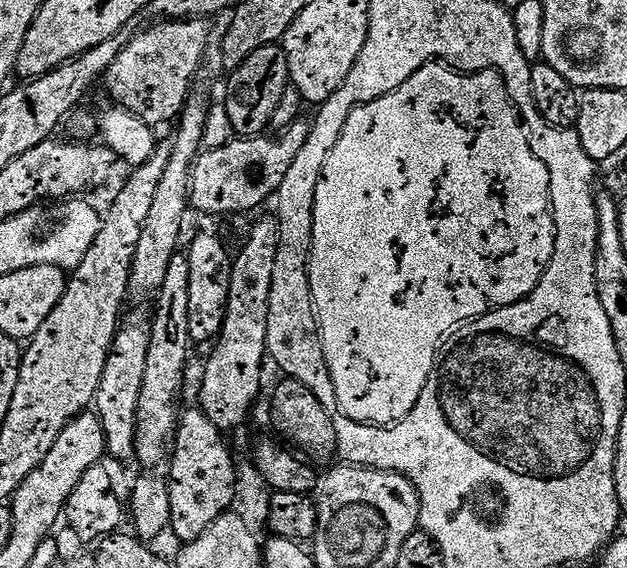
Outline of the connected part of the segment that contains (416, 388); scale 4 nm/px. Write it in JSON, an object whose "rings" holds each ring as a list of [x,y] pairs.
{"rings":[[[429,67],[424,73],[425,77],[418,76],[417,82],[406,83],[386,94],[387,99],[381,99],[381,105],[373,103],[373,109],[365,109],[361,105],[361,113],[347,119],[340,137],[333,142],[333,149],[325,158],[314,193],[307,271],[317,316],[317,331],[330,369],[331,382],[335,385],[339,410],[349,416],[350,422],[359,425],[381,427],[386,424],[385,417],[404,419],[410,416],[421,399],[421,392],[425,390],[421,381],[425,381],[425,373],[429,373],[430,361],[434,359],[433,354],[439,351],[441,339],[449,336],[450,329],[459,321],[484,318],[498,311],[504,302],[513,302],[521,294],[526,294],[527,289],[534,286],[552,253],[550,226],[553,224],[553,212],[550,209],[548,167],[539,153],[537,155],[533,150],[534,142],[501,74],[477,71],[472,75],[462,75],[449,67]]]}

